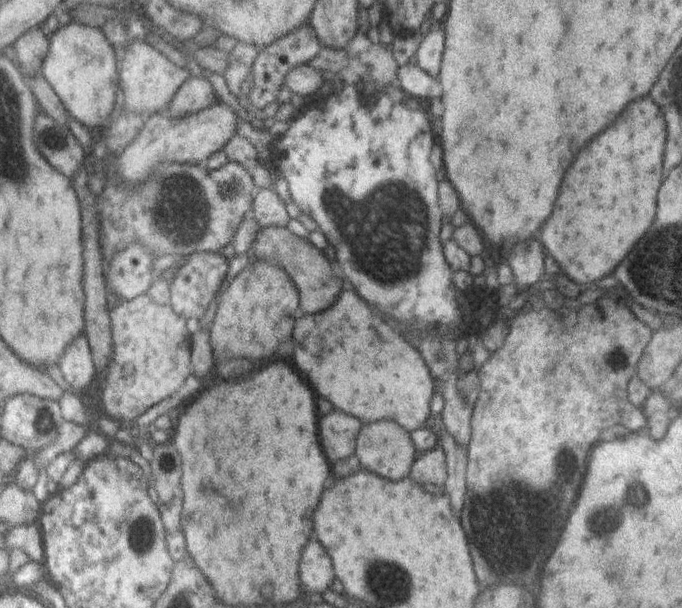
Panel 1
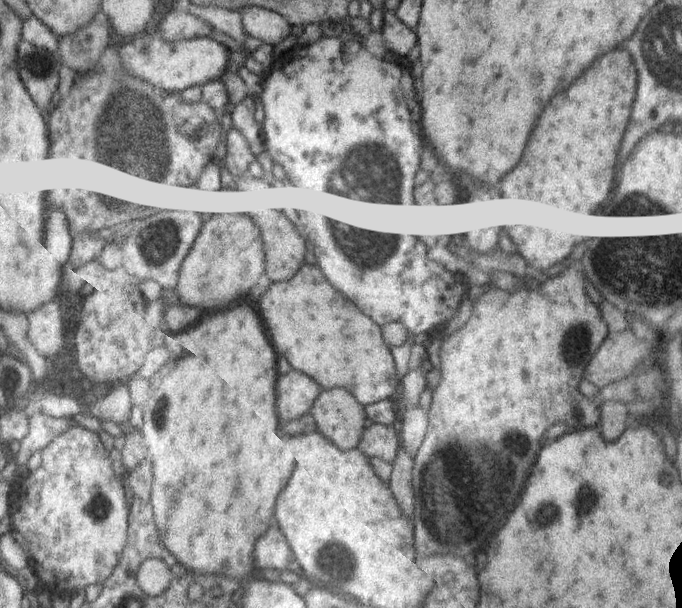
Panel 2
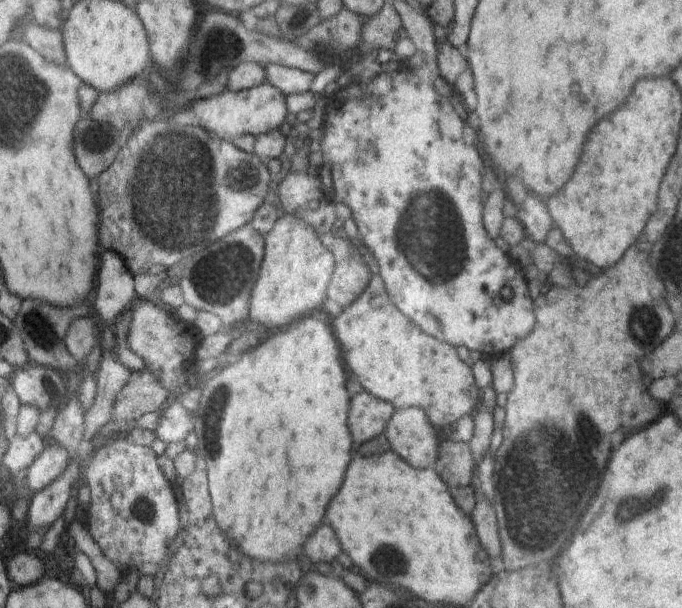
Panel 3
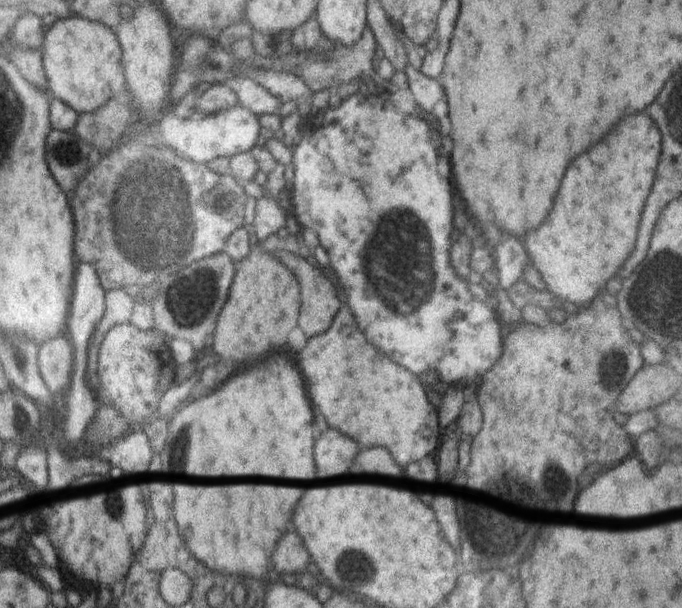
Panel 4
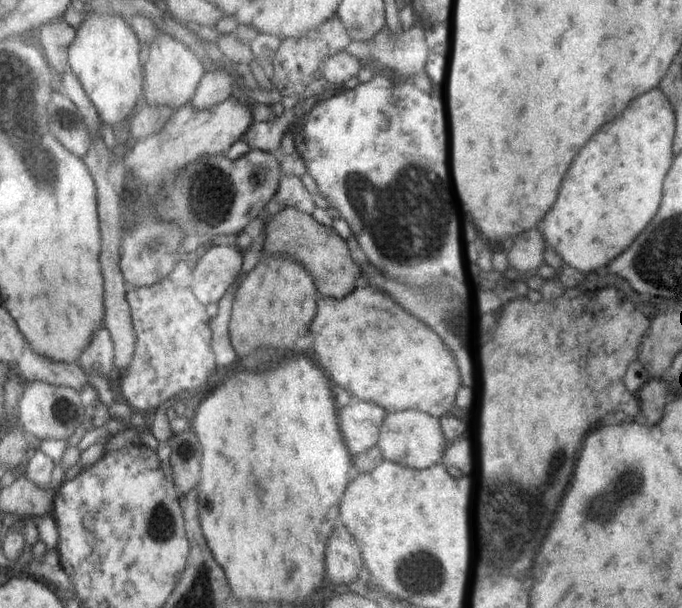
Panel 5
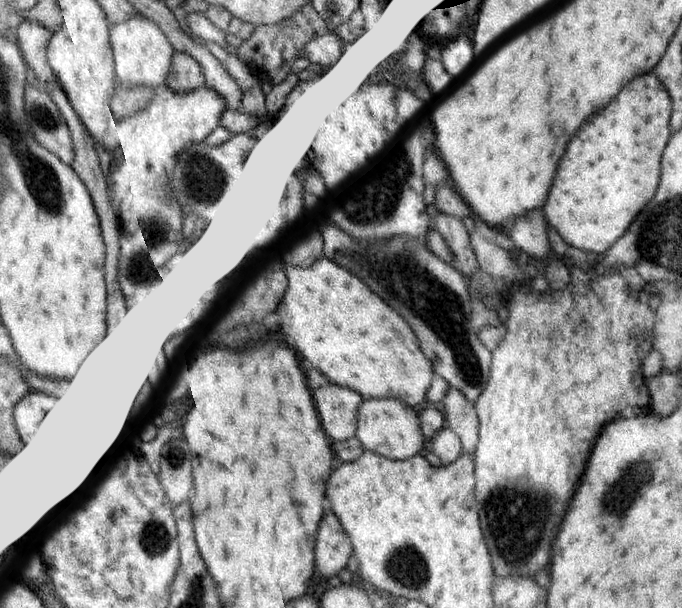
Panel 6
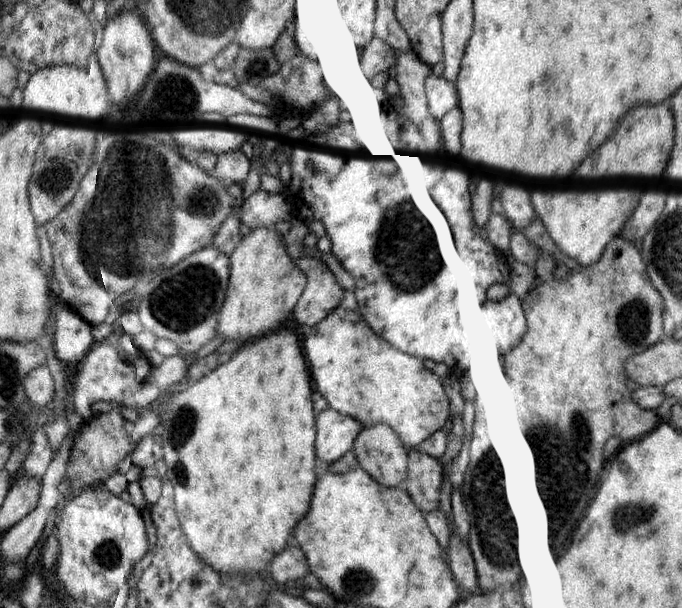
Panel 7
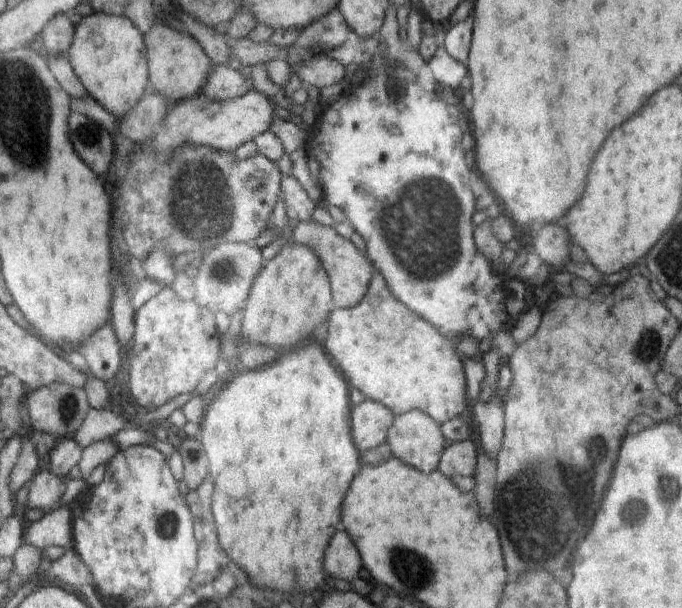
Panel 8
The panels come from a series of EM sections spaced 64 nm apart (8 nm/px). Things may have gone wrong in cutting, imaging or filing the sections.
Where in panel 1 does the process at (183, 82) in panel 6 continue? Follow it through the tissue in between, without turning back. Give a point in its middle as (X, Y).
(196, 95)

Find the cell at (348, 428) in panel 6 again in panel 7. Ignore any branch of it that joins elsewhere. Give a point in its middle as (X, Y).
(338, 434)

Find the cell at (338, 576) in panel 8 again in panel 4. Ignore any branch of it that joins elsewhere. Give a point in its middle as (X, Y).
(291, 558)

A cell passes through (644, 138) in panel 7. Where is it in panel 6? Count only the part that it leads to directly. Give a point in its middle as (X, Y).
(612, 169)

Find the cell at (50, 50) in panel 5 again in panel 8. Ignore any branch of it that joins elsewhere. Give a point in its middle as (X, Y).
(60, 36)

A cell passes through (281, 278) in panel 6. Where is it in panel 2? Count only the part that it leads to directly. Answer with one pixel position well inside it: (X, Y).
(229, 256)

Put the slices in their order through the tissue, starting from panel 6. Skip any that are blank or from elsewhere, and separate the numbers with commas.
6, 5, 1, 8, 2, 4, 3, 7

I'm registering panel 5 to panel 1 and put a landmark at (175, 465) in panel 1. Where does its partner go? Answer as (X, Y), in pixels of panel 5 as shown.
(191, 450)

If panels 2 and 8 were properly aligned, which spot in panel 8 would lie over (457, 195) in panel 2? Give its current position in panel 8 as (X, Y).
(518, 229)

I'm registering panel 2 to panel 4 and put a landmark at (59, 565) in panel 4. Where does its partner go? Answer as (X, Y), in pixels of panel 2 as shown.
(34, 560)

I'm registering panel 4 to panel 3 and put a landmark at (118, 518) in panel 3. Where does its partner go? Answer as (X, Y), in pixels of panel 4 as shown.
(80, 506)

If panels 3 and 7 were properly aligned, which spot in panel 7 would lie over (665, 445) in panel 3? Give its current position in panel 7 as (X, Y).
(663, 454)

